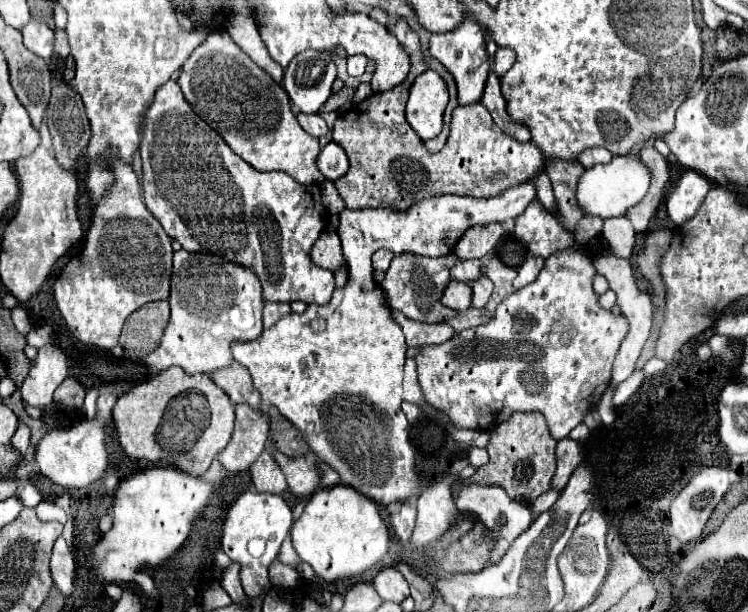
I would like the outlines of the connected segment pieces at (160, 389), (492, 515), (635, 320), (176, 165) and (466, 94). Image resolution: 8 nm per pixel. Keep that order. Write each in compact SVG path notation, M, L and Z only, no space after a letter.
M171 367L119 395L111 419L121 447L131 459L145 459L151 467L169 465L201 477L231 439L235 407L209 375L189 375Z
M463 485L455 495L455 505L457 509L463 513L463 511L473 511L479 515L479 519L489 527L489 529L495 529L499 533L499 543L497 543L497 549L493 553L493 561L499 561L509 545L519 537L519 533L527 531L531 527L531 521L535 521L535 513L531 513L531 509L523 503L517 503L517 501L511 501L507 493L503 493L501 487L487 487L487 485Z
M609 257L609 259L597 259L595 261L595 269L609 281L609 287L615 291L617 295L617 305L621 309L621 315L629 321L629 331L621 343L621 349L615 357L613 363L613 375L611 375L611 385L609 389L615 389L619 383L623 383L635 369L635 361L649 337L649 329L651 329L651 298L649 294L639 291L636 284L633 271L631 271L631 263L627 259L619 259L619 257Z
M171 79L165 85L161 85L151 101L151 105L147 107L145 115L143 115L143 125L141 125L141 143L139 143L139 153L143 159L143 197L145 197L145 205L147 209L159 219L161 227L165 229L165 233L171 239L177 239L181 243L183 249L187 251L209 251L213 255L225 257L227 261L251 267L261 285L263 285L263 297L265 301L277 301L277 303L293 303L293 301L303 301L303 303L317 303L317 305L325 305L331 301L331 293L335 289L335 279L333 273L329 269L321 269L311 261L311 247L313 243L319 239L319 235L323 233L325 225L327 225L327 211L321 203L321 189L317 185L311 185L311 193L307 191L307 187L299 185L293 177L289 177L287 173L261 173L257 169L253 169L247 161L243 161L239 155L235 155L229 145L219 137L219 133L215 133L215 129L211 129L201 117L195 115L195 111L189 107L189 103L185 101L179 85Z
M465 17L463 23L459 23L449 33L433 35L429 51L455 77L457 91L459 91L459 105L469 105L469 103L481 101L483 89L485 89L485 83L487 83L487 75L489 75L489 69L491 69L491 63L489 63L489 55L487 55L483 29L479 27L479 23L473 17Z

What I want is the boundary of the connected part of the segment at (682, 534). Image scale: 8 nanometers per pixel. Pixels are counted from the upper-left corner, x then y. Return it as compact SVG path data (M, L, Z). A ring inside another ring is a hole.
M705 467L703 471L699 471L689 483L687 487L675 497L675 501L671 503L671 511L669 511L669 521L671 521L671 533L681 541L681 543L693 543L699 541L705 529L707 519L711 517L711 513L715 511L715 507L719 505L719 501L723 499L723 495L729 491L731 487L731 475L727 469L721 467Z

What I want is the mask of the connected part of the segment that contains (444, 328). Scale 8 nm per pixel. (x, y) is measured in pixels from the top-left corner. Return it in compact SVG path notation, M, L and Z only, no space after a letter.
M393 309L393 319L397 319L397 323L401 325L409 347L439 345L439 343L445 343L445 341L449 341L451 337L457 335L457 331L451 325L447 325L447 323L429 325L429 323L411 321L411 319L407 319L403 313L399 313L395 309Z

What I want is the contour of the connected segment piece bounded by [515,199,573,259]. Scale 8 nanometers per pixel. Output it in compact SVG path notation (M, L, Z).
M537 199L515 219L515 237L531 255L545 259L573 245L573 235L567 233Z

